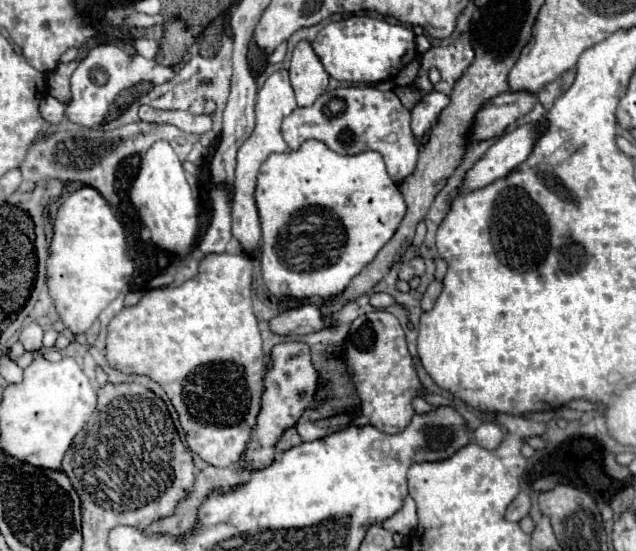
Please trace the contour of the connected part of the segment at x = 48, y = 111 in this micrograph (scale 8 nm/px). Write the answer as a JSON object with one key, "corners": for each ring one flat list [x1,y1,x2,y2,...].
{"corners":[[48,96,40,102,40,114,48,124,60,124,64,118,64,110,66,110,64,104,52,96]]}

